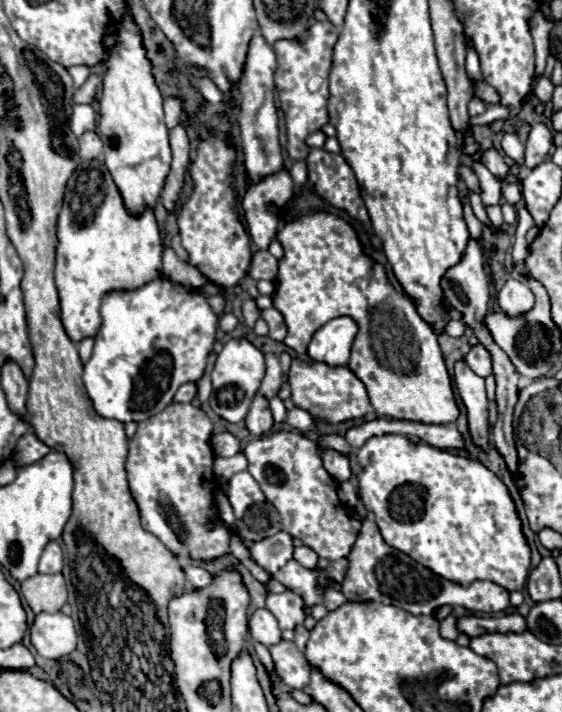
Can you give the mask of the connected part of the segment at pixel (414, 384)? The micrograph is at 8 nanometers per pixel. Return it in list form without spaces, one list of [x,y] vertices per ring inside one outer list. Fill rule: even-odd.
[[[310,211],[308,215],[300,217],[298,221],[294,223],[286,223],[280,231],[278,231],[278,237],[280,245],[284,247],[284,257],[278,261],[278,275],[276,275],[276,291],[274,291],[274,297],[272,297],[272,307],[276,311],[282,313],[284,321],[286,321],[286,337],[284,337],[284,345],[294,349],[298,353],[298,341],[310,341],[312,335],[324,325],[328,323],[330,319],[336,319],[336,317],[352,317],[356,323],[358,323],[358,333],[356,333],[356,339],[354,339],[354,345],[352,345],[352,355],[350,355],[350,361],[348,361],[348,367],[350,371],[354,371],[354,375],[366,385],[366,391],[368,391],[368,397],[370,397],[370,403],[376,411],[376,415],[380,417],[390,417],[390,419],[408,419],[408,421],[422,421],[422,423],[436,423],[436,425],[446,425],[446,423],[452,423],[458,419],[458,405],[454,401],[454,393],[452,393],[452,385],[450,385],[450,375],[448,375],[448,369],[444,365],[444,359],[442,359],[442,351],[438,347],[438,339],[436,335],[432,333],[430,325],[416,313],[416,307],[412,305],[410,299],[406,299],[404,295],[400,295],[392,283],[388,281],[388,275],[386,275],[386,269],[384,265],[380,265],[378,261],[374,261],[370,255],[364,253],[364,247],[358,239],[358,233],[356,229],[342,217],[334,215],[334,213],[328,213],[328,211]]]

